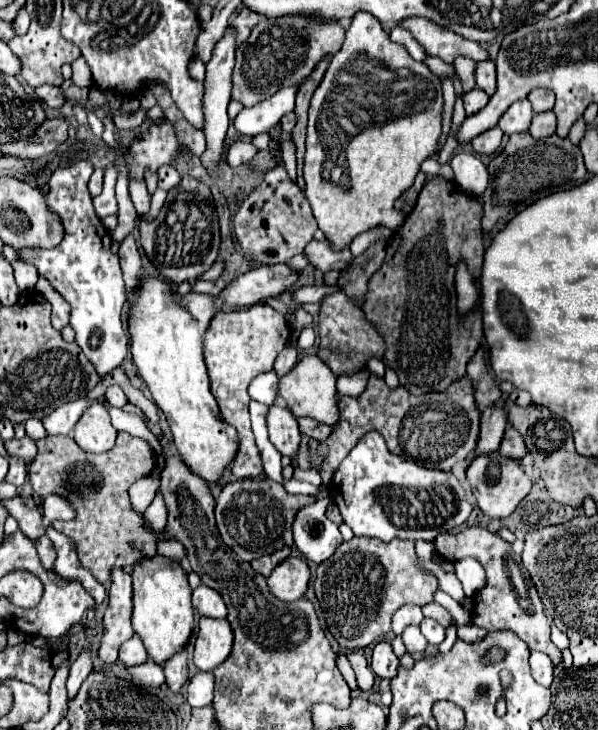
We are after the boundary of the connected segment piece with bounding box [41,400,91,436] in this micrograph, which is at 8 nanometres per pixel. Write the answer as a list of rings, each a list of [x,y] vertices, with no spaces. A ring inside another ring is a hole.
[[[73,400],[69,404],[63,404],[61,408],[57,408],[55,412],[51,412],[49,416],[45,416],[43,428],[47,430],[47,434],[55,436],[55,434],[71,434],[75,422],[81,418],[81,414],[87,410],[87,406],[91,404],[91,400]]]

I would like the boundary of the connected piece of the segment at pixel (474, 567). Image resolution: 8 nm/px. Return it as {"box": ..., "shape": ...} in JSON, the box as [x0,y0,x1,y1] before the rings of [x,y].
{"box":[455,558,485,598],"shape":[[[475,558],[457,560],[455,562],[455,576],[461,580],[465,596],[475,598],[483,590],[485,572],[483,572],[483,566],[479,564],[479,560],[475,560]]]}

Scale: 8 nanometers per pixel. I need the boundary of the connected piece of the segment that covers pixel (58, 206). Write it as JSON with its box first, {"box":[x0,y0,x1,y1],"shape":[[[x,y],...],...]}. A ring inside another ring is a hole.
{"box":[17,158,129,376],"shape":[[[75,158],[55,168],[49,176],[49,192],[45,204],[51,212],[57,212],[63,224],[63,240],[55,248],[21,248],[17,250],[19,260],[29,262],[37,268],[39,278],[47,278],[51,286],[71,306],[71,328],[75,330],[75,342],[81,346],[85,356],[95,364],[97,372],[105,376],[113,368],[121,366],[127,352],[129,340],[121,324],[121,310],[127,300],[123,288],[123,272],[119,256],[111,252],[111,234],[101,226],[95,216],[87,182],[93,174],[93,164],[87,158]],[[99,224],[99,236],[97,236]]]}

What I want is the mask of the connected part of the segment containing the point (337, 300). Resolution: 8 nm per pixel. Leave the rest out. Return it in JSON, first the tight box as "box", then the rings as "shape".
{"box":[317,292,385,376],"shape":[[[333,292],[319,302],[319,350],[317,356],[329,364],[335,376],[349,376],[361,372],[369,358],[383,358],[385,342],[377,330],[365,320],[361,308],[357,308],[343,292]]]}

